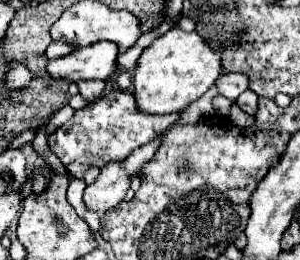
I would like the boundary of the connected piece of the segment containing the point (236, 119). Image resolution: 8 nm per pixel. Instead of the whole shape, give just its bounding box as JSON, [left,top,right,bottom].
[230,105,255,129]

